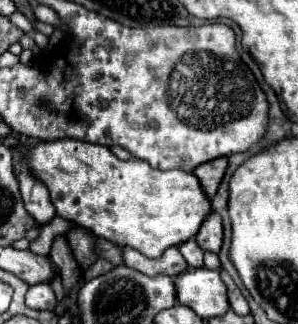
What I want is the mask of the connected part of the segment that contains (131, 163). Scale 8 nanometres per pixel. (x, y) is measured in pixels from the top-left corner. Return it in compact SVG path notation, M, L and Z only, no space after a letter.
M80 139L46 141L34 147L28 145L28 151L28 165L32 167L36 177L40 177L40 181L44 181L44 185L48 187L50 199L56 207L56 215L92 231L98 237L108 239L114 245L134 247L146 257L158 259L166 249L178 247L188 239L196 237L202 223L212 213L210 199L202 191L202 185L194 173L186 173L182 169L158 171L152 169L146 161L134 157L122 161L116 155L112 155L108 147L92 145Z

